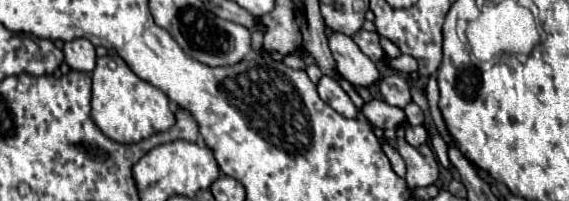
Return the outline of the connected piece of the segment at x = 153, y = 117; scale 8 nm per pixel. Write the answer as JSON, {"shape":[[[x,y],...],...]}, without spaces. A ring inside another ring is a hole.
{"shape":[[[106,55],[98,58],[92,71],[92,121],[106,137],[118,143],[136,143],[170,129],[174,113],[170,111],[168,97],[158,87],[140,79],[120,57],[113,61],[112,56]]]}

